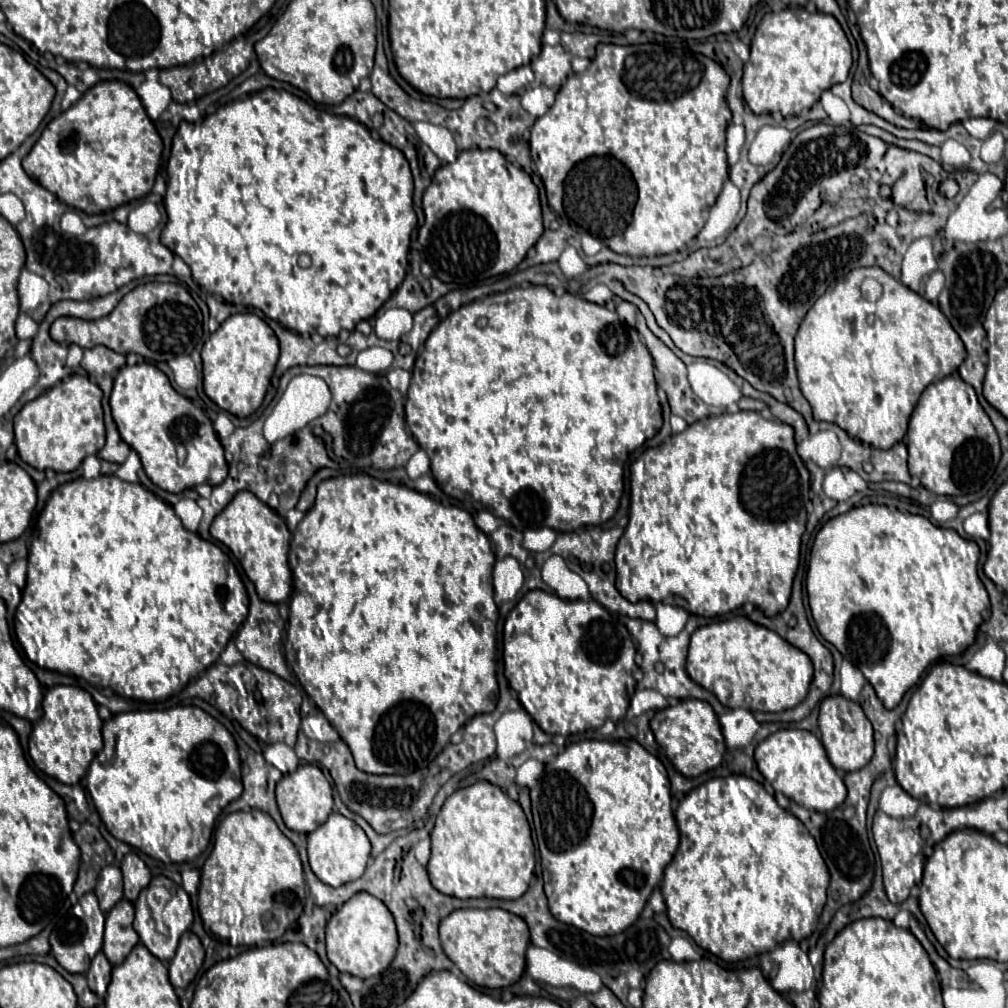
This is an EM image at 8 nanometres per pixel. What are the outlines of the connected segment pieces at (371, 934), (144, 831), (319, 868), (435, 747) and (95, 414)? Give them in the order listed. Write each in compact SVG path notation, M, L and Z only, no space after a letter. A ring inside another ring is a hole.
M357 893L327 921L325 941L327 941L327 959L341 973L371 979L381 971L385 971L395 957L397 951L395 921L389 909L377 897L369 893Z
M199 707L117 713L103 725L103 749L87 771L87 789L107 831L163 863L195 859L207 847L223 807L243 791L241 761L231 733Z
M331 813L321 827L317 827L313 833L307 835L307 853L309 853L309 865L313 873L323 883L331 887L341 887L363 875L371 855L371 843L365 831L355 821L343 817L341 813Z
M369 475L335 477L323 481L317 487L315 505L297 525L291 539L289 565L293 571L293 595L289 599L285 657L291 671L299 679L301 687L307 691L307 695L313 699L319 711L329 719L339 737L351 749L357 769L373 775L409 775L413 771L425 769L445 749L451 735L459 731L465 725L465 721L469 721L479 713L489 713L495 709L499 689L497 689L493 657L495 657L495 625L499 613L493 601L493 581L491 581L493 563L495 555L487 535L479 531L477 525L473 527L471 515L459 507L445 507L425 493L413 491L405 485L383 483ZM447 553L451 555L449 573L441 571L443 557L447 567Z
M69 375L37 399L29 401L15 415L15 445L19 457L39 471L75 471L87 455L97 453L105 445L101 397L101 389L85 375Z

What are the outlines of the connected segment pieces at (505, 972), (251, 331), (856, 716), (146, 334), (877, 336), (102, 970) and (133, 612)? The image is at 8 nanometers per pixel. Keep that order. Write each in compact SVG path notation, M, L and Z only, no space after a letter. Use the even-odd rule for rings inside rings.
M461 909L453 911L439 925L445 955L461 973L479 987L503 989L521 979L525 973L525 953L531 943L527 923L505 909Z
M237 313L225 319L201 351L203 391L223 411L245 419L253 415L267 393L279 359L279 343L273 329L253 313Z
M829 695L819 706L818 728L821 731L821 741L827 749L829 761L833 767L843 771L857 771L865 767L873 757L873 727L865 717L859 703L845 699L843 695Z
M147 283L129 291L121 303L97 321L59 317L51 325L51 339L61 345L79 345L83 349L105 345L115 353L137 353L147 361L171 361L177 355L189 355L203 335L201 309L185 287L175 283Z
M861 267L849 271L835 287L817 299L795 337L799 387L813 407L813 417L817 421L835 423L851 437L883 451L891 449L907 433L909 417L923 389L955 373L963 359L965 347L953 327L949 327L941 309L905 287L901 281L893 279L881 267ZM865 277L873 277L883 285L883 295L873 303L861 295L861 283Z
M103 953L95 955L95 959L87 971L87 977L91 977L93 993L97 993L97 997L103 997L107 991L107 985L111 981L111 963L105 959Z
M101 475L97 479L75 479L65 485L59 485L51 493L45 509L41 511L37 527L39 535L31 543L27 557L27 587L23 589L23 599L17 607L13 627L27 659L43 669L81 677L91 685L109 687L127 699L163 701L173 693L179 693L189 683L189 679L197 677L201 671L217 663L225 645L245 621L249 597L231 559L217 545L201 539L197 533L187 531L181 525L181 519L175 515L173 507L155 497L141 483L127 483L115 475Z

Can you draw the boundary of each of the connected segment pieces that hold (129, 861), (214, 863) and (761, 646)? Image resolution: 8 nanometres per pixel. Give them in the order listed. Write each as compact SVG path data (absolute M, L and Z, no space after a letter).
M137 853L125 855L125 859L121 863L121 871L123 871L123 881L125 881L125 899L135 903L139 893L149 887L151 873L149 873L147 865L139 859Z
M235 811L215 829L213 851L201 869L197 909L213 935L235 947L279 939L303 913L307 885L293 843L265 811Z
M733 617L699 627L693 633L687 655L687 673L697 685L711 691L725 707L743 707L751 711L773 713L795 707L797 703L801 703L801 699L805 699L805 691L809 689L813 677L813 665L809 663L809 657L803 651L789 647L789 643L785 643L779 635L773 635L773 631L765 631L765 627L757 627L745 617Z

